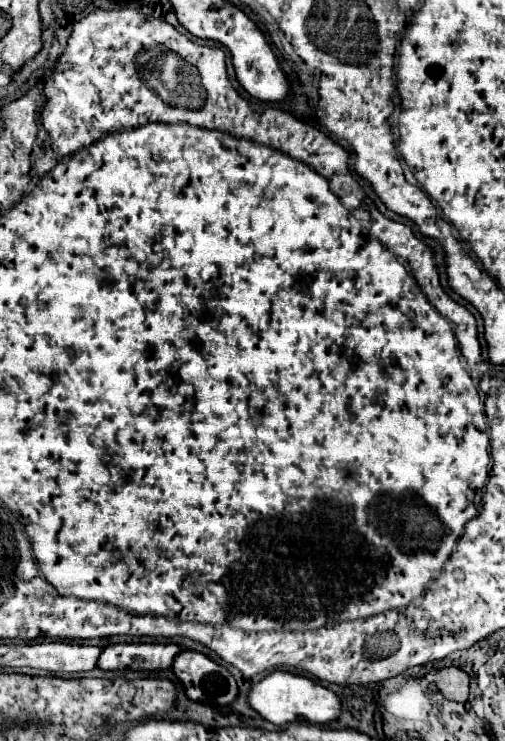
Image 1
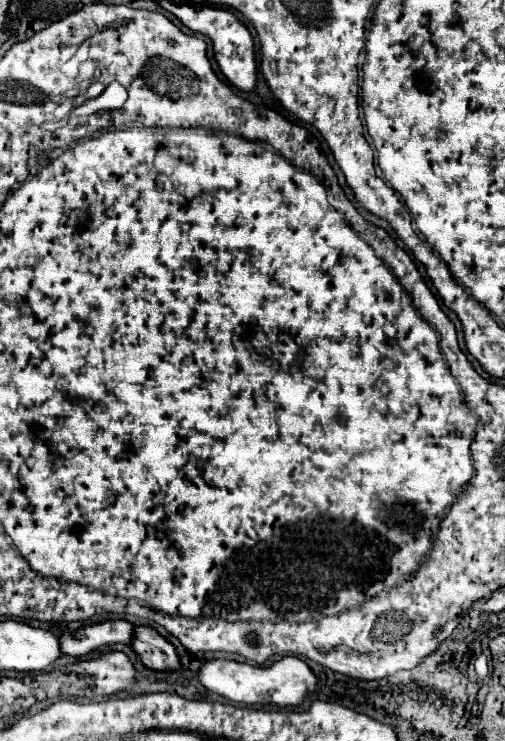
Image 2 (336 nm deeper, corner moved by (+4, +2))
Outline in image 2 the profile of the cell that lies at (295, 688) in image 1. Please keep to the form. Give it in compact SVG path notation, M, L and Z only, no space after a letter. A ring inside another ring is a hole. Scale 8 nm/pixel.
M282 657L270 667L252 667L248 663L228 661L228 659L214 659L208 661L200 669L200 681L206 689L244 705L278 705L278 707L296 707L302 705L308 695L316 691L316 675L312 669L298 657Z

